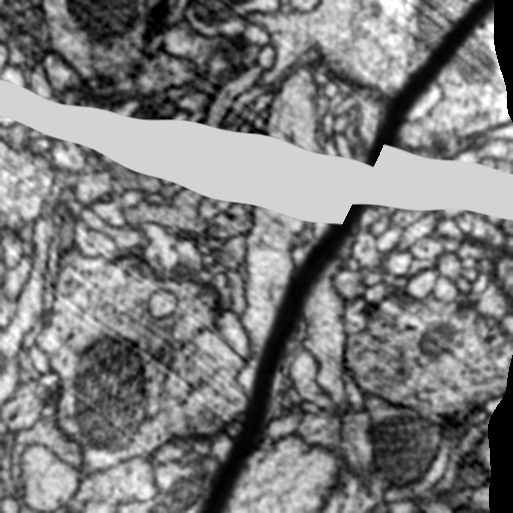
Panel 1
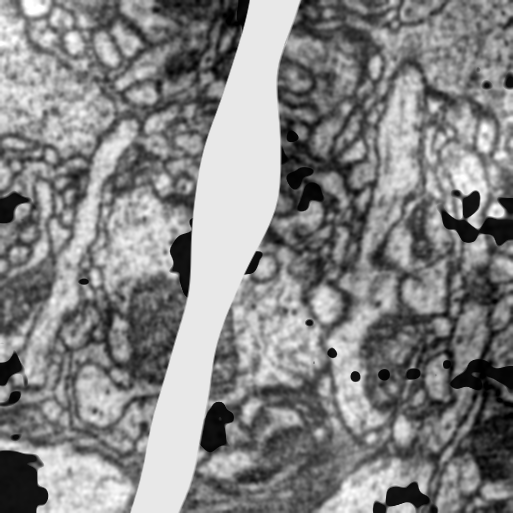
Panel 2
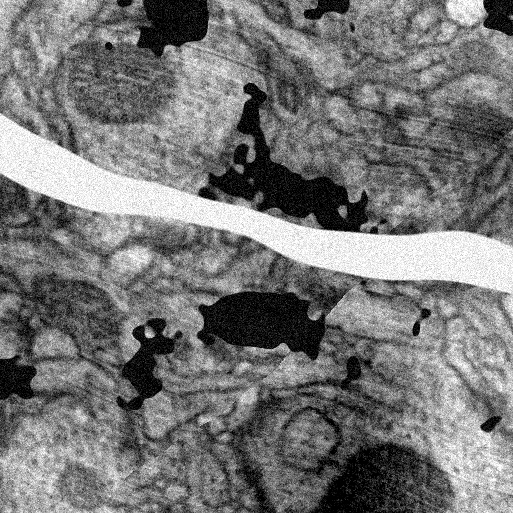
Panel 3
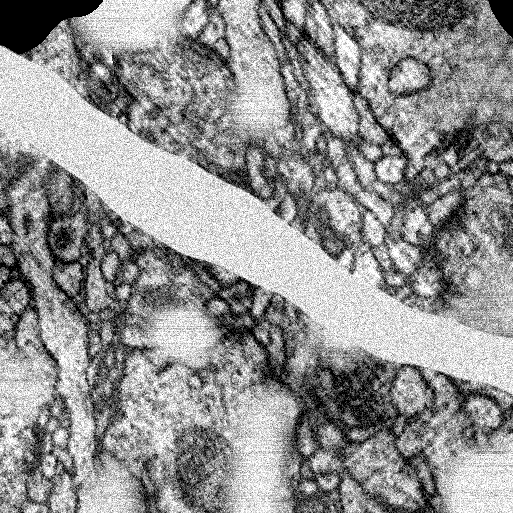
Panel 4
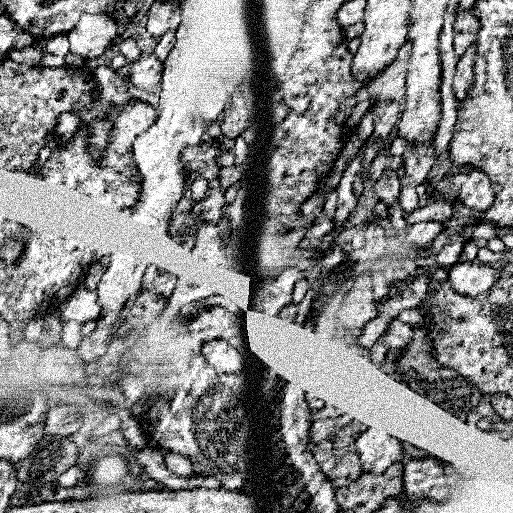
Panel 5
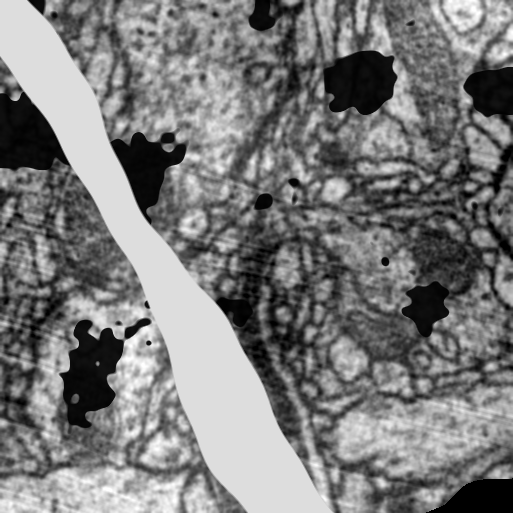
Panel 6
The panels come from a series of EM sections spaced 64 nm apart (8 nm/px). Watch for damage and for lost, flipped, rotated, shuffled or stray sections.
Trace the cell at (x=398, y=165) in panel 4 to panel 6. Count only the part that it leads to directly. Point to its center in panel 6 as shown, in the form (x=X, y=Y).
(x=336, y=189)

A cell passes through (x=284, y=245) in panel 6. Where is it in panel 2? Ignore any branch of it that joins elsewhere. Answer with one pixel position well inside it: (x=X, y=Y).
(x=426, y=290)

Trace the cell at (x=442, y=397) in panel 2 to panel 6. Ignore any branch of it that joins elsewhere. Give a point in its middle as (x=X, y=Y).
(x=351, y=361)

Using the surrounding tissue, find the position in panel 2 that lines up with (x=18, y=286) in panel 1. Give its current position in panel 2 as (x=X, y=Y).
(x=77, y=211)

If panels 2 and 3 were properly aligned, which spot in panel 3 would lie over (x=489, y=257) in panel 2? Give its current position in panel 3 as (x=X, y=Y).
(x=169, y=415)

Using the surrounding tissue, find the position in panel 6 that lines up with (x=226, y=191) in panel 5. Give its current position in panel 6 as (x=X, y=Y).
(x=52, y=195)

